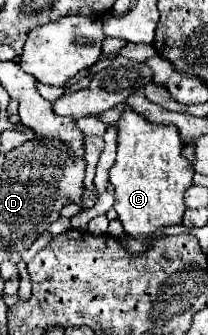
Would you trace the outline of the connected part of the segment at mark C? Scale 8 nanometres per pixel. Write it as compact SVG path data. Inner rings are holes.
M126 109L118 121L118 157L110 167L110 185L114 186L115 202L113 208L118 211L118 217L124 225L124 231L130 233L138 241L152 241L154 231L162 225L182 223L184 215L184 191L192 185L192 161L182 155L184 143L180 141L180 131L176 125L152 125L144 121L144 117Z

